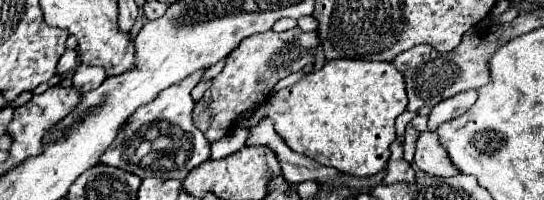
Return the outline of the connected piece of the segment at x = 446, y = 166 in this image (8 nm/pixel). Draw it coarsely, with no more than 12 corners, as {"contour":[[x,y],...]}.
{"contour":[[421,132],[415,164],[433,176],[457,176],[437,134]]}

